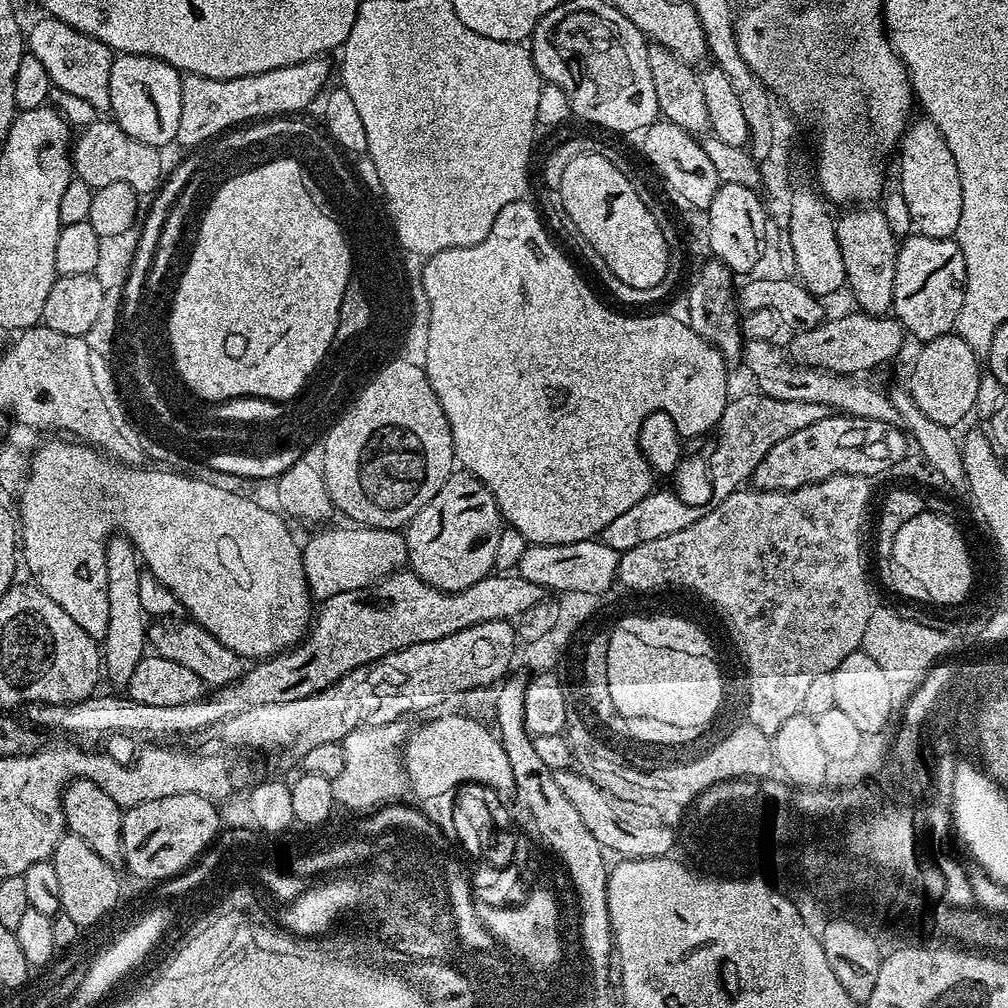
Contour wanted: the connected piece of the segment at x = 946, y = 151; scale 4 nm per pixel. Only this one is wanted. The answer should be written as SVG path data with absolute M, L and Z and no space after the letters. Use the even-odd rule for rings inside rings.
M920 118L920 121L909 123L899 145L898 156L900 152L900 171L898 177L900 180L900 190L903 198L906 200L907 209L910 210L910 218L912 219L913 229L921 236L929 236L930 238L952 238L955 237L958 230L958 218L962 218L962 182L958 178L958 166L954 166L954 154L950 154L950 146L946 146L946 140L942 138L942 134L938 130L938 126L934 126L934 122L927 118Z

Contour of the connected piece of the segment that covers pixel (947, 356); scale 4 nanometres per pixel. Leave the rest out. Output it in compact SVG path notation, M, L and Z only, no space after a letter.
M958 334L939 336L927 341L912 364L912 377L906 383L918 410L942 426L955 429L968 415L973 415L978 398L978 386L982 375L982 360Z

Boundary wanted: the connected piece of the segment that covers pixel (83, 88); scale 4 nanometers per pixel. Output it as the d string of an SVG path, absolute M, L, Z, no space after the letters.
M45 15L32 29L26 32L26 48L42 67L46 74L50 74L53 89L65 92L92 108L97 108L97 113L104 114L110 109L110 66L114 59L111 48L107 48L98 38L87 36L85 32L74 30L61 20Z

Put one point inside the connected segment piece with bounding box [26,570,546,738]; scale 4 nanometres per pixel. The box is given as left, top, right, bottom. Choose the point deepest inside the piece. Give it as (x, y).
(350, 630)

